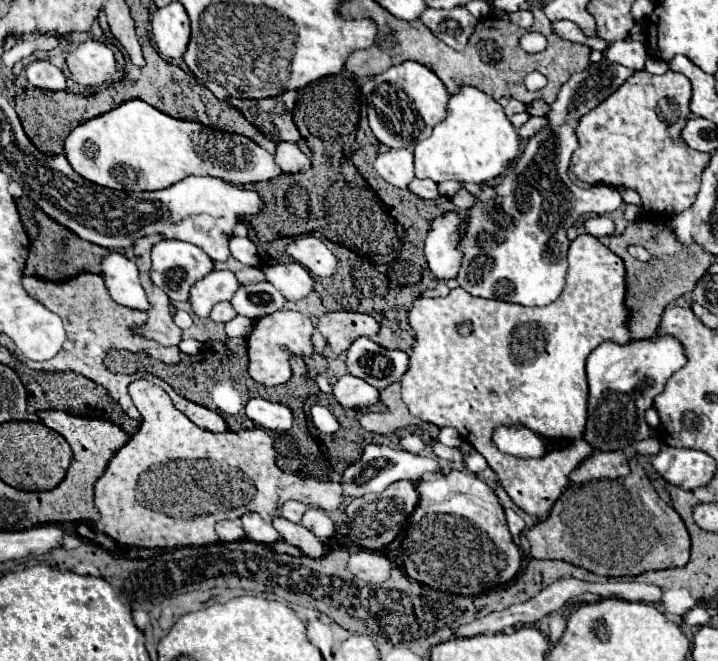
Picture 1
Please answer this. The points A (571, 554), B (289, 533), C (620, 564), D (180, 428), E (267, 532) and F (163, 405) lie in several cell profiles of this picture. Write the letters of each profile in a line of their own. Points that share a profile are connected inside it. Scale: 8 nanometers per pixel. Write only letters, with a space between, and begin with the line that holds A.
A C
B
D F
E

